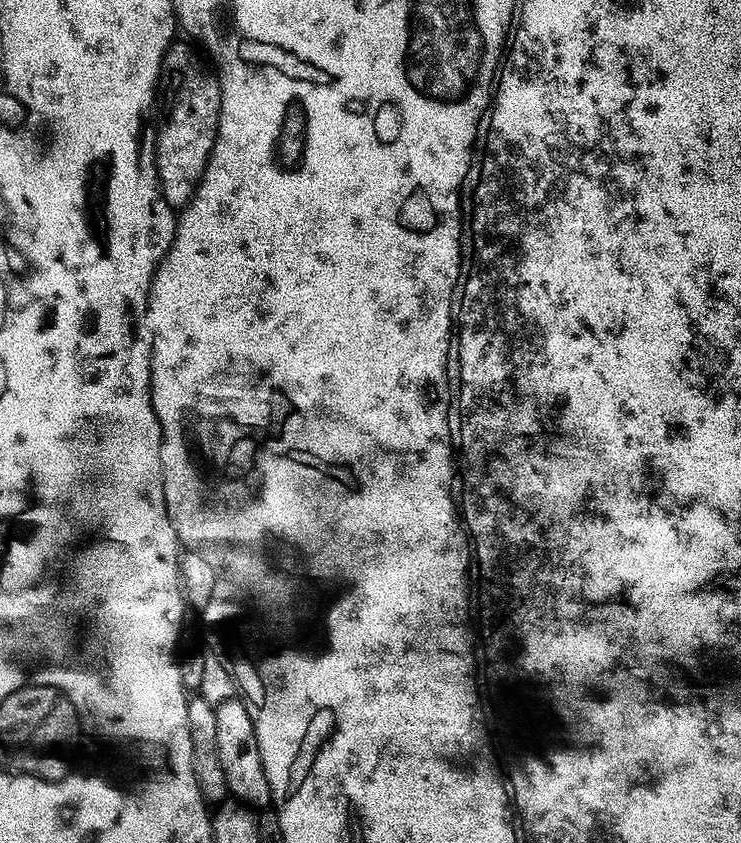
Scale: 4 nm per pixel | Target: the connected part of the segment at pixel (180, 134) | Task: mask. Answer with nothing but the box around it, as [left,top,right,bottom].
[154,43,224,210]

